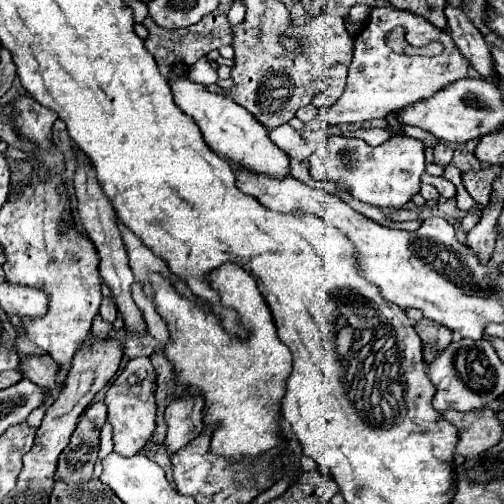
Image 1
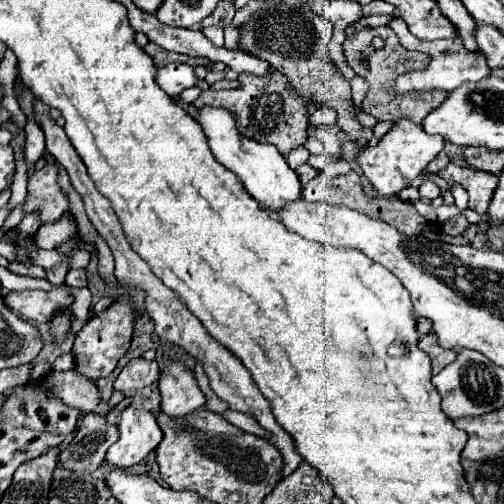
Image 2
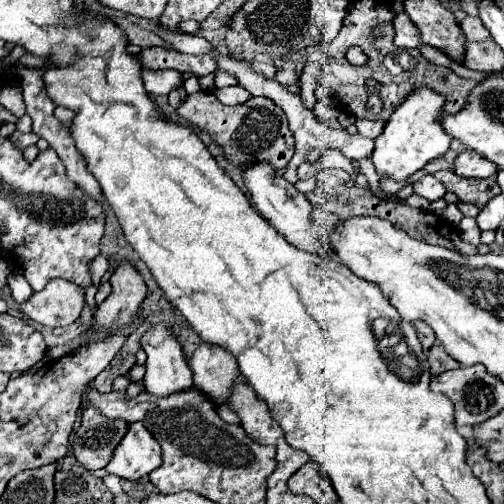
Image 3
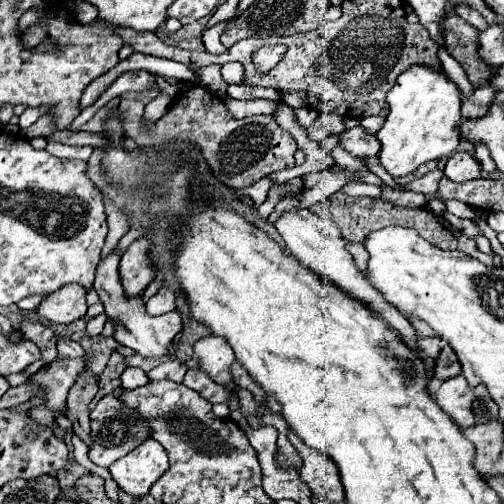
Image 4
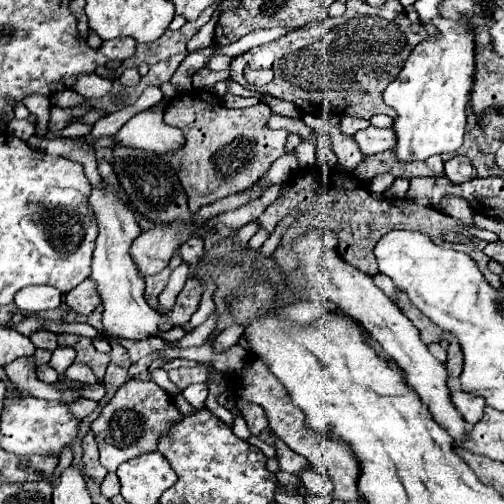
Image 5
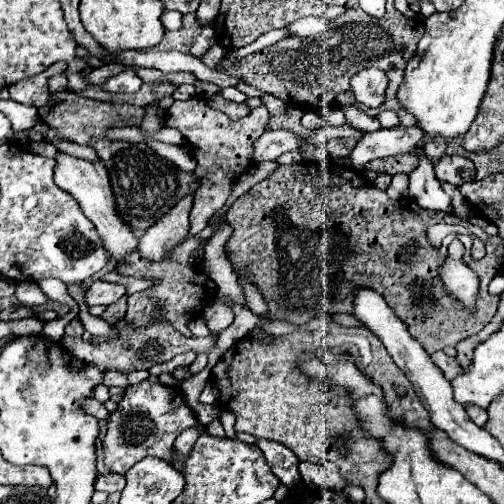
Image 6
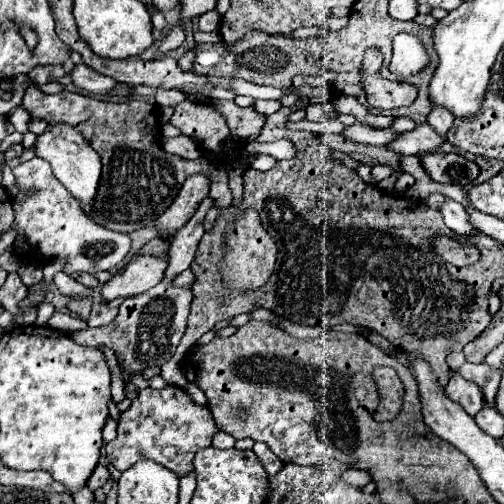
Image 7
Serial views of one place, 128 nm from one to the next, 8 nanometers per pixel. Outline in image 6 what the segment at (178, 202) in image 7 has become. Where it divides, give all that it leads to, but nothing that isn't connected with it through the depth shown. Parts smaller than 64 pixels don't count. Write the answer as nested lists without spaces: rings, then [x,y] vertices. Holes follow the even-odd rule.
[[[192,194],[186,200],[180,200],[168,216],[162,216],[152,224],[138,242],[138,250],[148,260],[164,260],[176,244],[180,244],[190,230],[189,214],[192,208]]]

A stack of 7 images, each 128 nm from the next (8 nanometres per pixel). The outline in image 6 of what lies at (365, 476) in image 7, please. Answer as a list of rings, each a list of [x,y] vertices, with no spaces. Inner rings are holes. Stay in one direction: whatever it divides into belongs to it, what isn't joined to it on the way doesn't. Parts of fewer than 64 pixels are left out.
[[[300,462],[300,476],[304,484],[318,486],[318,488],[346,488],[348,480],[340,474],[338,466],[328,464],[314,464],[314,462]]]

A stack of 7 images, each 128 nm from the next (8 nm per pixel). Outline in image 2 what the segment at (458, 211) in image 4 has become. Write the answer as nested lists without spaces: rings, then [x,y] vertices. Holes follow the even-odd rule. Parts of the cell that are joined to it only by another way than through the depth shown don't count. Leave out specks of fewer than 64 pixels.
[[[424,178],[424,182],[420,184],[420,188],[418,188],[418,192],[420,192],[420,196],[422,198],[428,198],[428,200],[434,200],[434,198],[438,198],[438,194],[440,194],[440,188],[430,180],[430,178]]]

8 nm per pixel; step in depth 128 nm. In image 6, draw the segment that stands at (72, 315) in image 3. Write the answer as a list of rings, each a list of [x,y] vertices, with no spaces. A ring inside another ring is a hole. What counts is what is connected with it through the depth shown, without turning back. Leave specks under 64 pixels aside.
[[[94,280],[88,288],[86,294],[86,304],[88,306],[96,306],[96,304],[114,304],[116,300],[120,300],[126,294],[126,286],[122,284],[112,284],[112,282],[104,282],[104,280]]]

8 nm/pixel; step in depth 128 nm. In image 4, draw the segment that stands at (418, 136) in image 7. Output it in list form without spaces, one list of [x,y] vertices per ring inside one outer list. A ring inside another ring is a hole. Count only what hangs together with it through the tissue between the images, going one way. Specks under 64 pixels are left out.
[[[357,126],[340,134],[339,145],[354,157],[370,157],[380,151],[380,142],[376,134],[366,132],[362,126]]]

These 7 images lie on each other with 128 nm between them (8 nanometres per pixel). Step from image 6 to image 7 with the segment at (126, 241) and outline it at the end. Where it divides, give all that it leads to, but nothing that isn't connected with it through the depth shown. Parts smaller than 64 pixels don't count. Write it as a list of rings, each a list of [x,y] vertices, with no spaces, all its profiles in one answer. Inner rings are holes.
[[[50,124],[44,134],[40,134],[34,142],[36,156],[48,160],[52,166],[54,176],[60,180],[60,184],[82,204],[92,204],[100,180],[100,156],[92,150],[92,146],[84,140],[80,132],[76,132],[70,124]]]

